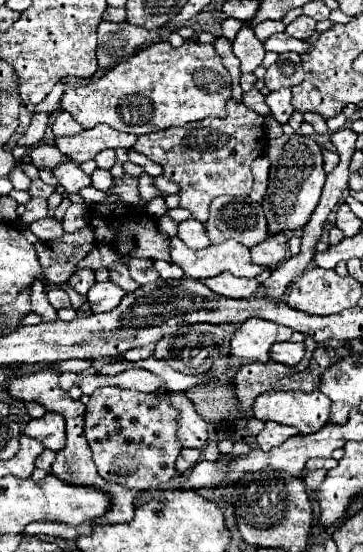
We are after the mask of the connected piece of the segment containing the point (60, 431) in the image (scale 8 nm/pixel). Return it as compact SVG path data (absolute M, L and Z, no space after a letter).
M46 413L40 419L32 419L24 433L28 437L38 439L46 449L60 451L66 445L66 429L64 429L64 419L58 413Z

